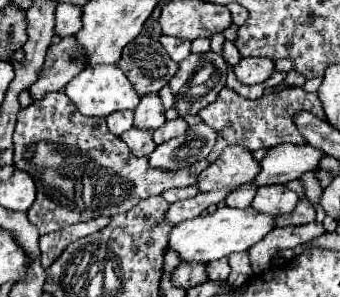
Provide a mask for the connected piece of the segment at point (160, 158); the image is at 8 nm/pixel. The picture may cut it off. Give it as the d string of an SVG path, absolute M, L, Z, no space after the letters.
M204 122L188 128L182 136L172 138L150 154L150 162L162 170L182 170L198 160L204 160L216 142L216 130Z

